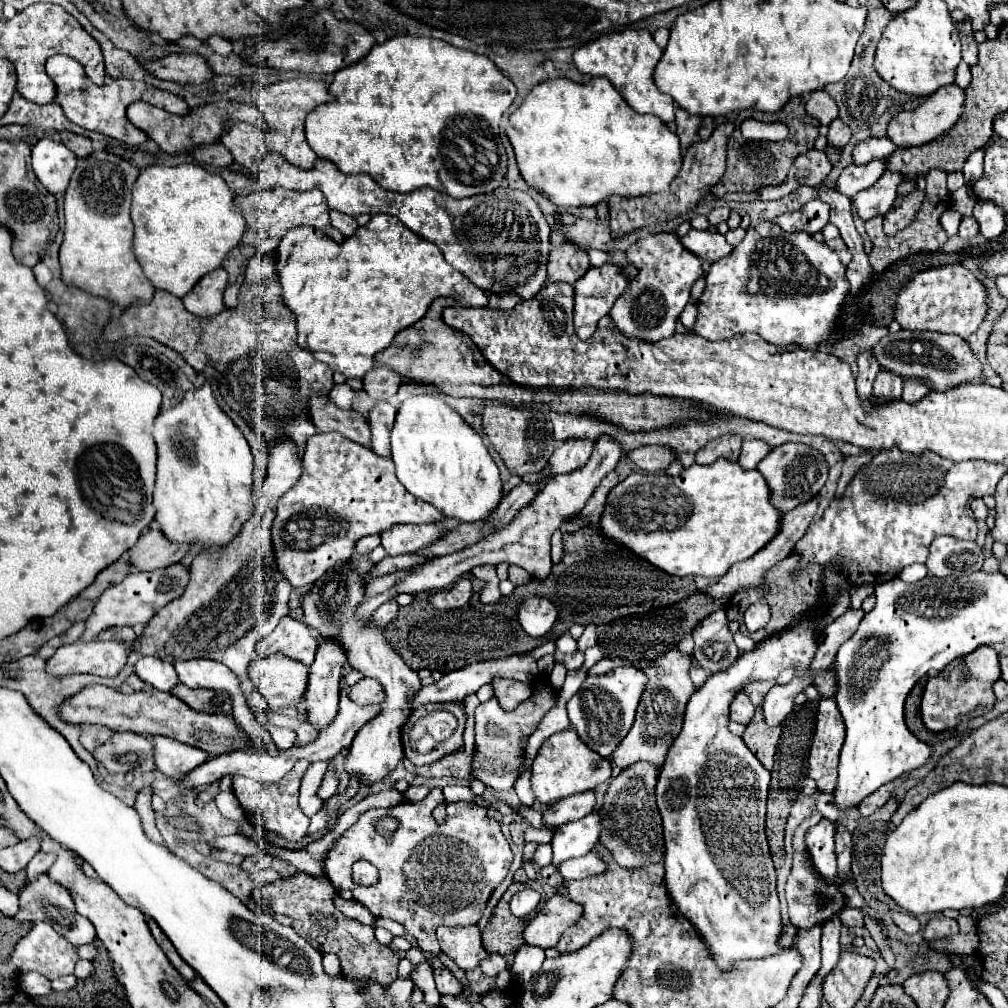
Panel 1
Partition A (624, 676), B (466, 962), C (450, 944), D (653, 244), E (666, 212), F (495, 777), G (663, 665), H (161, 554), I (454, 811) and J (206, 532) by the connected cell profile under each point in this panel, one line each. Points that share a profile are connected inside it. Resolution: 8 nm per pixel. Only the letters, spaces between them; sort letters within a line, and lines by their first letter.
A
B C
D
E
F
G
H
I
J

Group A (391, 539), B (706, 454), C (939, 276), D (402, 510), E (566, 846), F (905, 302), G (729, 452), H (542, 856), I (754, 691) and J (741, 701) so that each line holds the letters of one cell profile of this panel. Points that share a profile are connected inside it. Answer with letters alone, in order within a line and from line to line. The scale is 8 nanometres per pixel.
A
B G
C F
D
E
H
I
J

